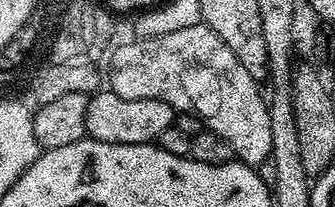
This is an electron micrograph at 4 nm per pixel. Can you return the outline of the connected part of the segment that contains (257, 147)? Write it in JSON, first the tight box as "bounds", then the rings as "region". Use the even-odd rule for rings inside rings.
{"bounds":[109,23,272,166],"region":[[[204,23],[183,27],[180,31],[168,31],[159,37],[143,37],[113,46],[109,54],[110,85],[109,92],[120,95],[120,99],[160,99],[168,103],[179,114],[193,113],[199,117],[209,132],[228,139],[237,160],[245,165],[265,166],[272,151],[272,119],[267,98],[262,98],[258,90],[259,82],[240,64],[240,59],[232,55],[228,43],[216,35]]]}

